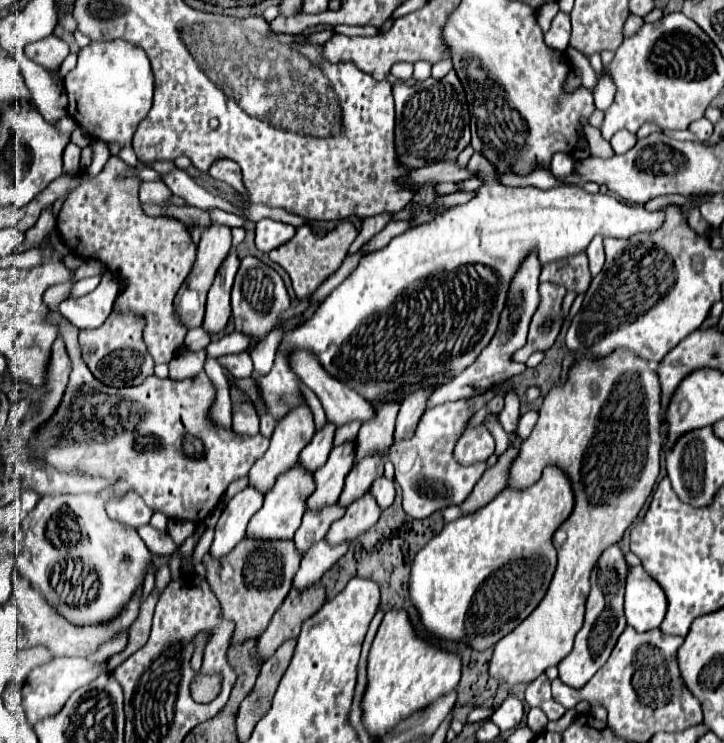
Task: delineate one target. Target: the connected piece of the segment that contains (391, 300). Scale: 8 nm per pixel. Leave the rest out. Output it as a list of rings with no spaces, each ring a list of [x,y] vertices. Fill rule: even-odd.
[[[474,152],[474,156],[470,158],[468,162],[468,168],[470,170],[478,170],[480,172],[480,180],[484,182],[482,188],[478,190],[476,198],[472,198],[468,204],[464,206],[454,206],[450,208],[448,212],[444,212],[442,216],[434,216],[432,222],[428,224],[422,224],[418,228],[410,228],[406,230],[404,234],[392,238],[392,242],[382,248],[380,252],[374,252],[374,254],[368,254],[360,260],[360,264],[356,266],[356,270],[336,288],[330,292],[330,296],[320,304],[320,308],[316,310],[316,314],[306,322],[302,324],[300,328],[292,330],[292,332],[286,332],[280,346],[278,346],[278,354],[276,354],[276,362],[274,362],[274,368],[268,376],[258,376],[258,388],[260,388],[260,394],[262,394],[262,400],[266,402],[268,406],[268,412],[280,420],[290,408],[298,406],[304,402],[304,396],[298,388],[298,376],[292,372],[292,368],[288,366],[288,350],[292,346],[296,348],[310,348],[312,352],[316,352],[316,356],[320,358],[322,366],[326,368],[328,374],[332,374],[334,378],[338,378],[340,382],[348,384],[350,388],[354,388],[360,396],[364,396],[366,400],[376,400],[376,398],[384,398],[388,394],[394,394],[402,388],[408,388],[408,386],[416,386],[418,382],[430,378],[432,374],[446,374],[450,372],[452,376],[460,374],[466,366],[470,366],[474,362],[474,358],[482,352],[482,348],[488,346],[490,338],[494,336],[496,332],[496,326],[498,326],[498,318],[500,318],[500,312],[504,308],[504,302],[506,302],[506,292],[508,292],[508,286],[512,282],[512,276],[516,274],[518,266],[522,264],[522,260],[526,258],[526,254],[534,248],[538,248],[538,256],[540,256],[540,262],[542,264],[548,264],[548,262],[554,262],[554,260],[560,260],[560,258],[566,258],[566,256],[572,256],[572,254],[578,254],[578,252],[584,252],[586,246],[590,244],[590,240],[596,236],[596,234],[602,234],[602,236],[612,236],[612,238],[630,238],[638,232],[652,232],[656,230],[658,226],[662,226],[664,222],[664,212],[658,210],[658,212],[648,212],[644,210],[644,206],[630,206],[630,204],[624,204],[620,200],[616,200],[614,196],[610,194],[588,194],[584,188],[580,186],[556,186],[556,188],[548,188],[548,190],[540,190],[540,188],[508,188],[508,186],[502,186],[496,178],[496,174],[492,172],[492,166],[486,162],[486,158],[482,158],[482,154]]]

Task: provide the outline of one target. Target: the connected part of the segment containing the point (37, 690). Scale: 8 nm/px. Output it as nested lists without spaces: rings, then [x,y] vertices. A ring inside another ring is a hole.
[[[54,658],[50,664],[44,664],[44,666],[32,670],[30,676],[26,678],[24,688],[22,688],[24,710],[26,710],[28,722],[34,726],[38,720],[46,718],[46,716],[52,716],[52,714],[58,714],[58,710],[62,710],[62,706],[66,704],[66,700],[70,698],[70,694],[76,688],[94,680],[106,668],[108,668],[108,664],[92,666],[86,658]],[[40,700],[42,700],[42,704],[38,704]]]

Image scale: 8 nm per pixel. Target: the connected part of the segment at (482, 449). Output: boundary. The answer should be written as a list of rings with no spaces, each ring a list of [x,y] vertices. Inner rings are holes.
[[[484,424],[468,428],[464,432],[464,436],[458,440],[454,454],[456,454],[458,462],[462,462],[466,466],[472,462],[488,460],[494,454],[494,438]]]

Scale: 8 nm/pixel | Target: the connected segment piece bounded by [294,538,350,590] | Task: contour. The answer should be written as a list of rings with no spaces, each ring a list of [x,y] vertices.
[[[322,538],[314,546],[310,546],[310,550],[304,554],[300,570],[294,578],[294,586],[302,590],[302,586],[310,586],[310,584],[318,582],[324,576],[324,572],[328,568],[332,568],[346,554],[348,546],[350,546],[348,542],[330,546],[330,542],[326,542],[326,538]]]

